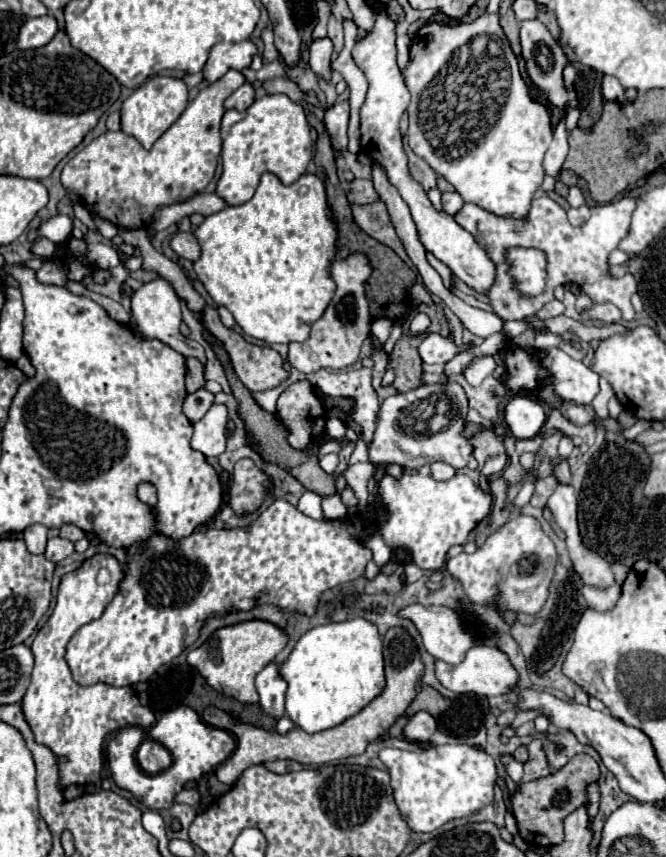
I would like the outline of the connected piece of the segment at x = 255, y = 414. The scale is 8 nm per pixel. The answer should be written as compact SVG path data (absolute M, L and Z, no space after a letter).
M218 351L220 355L218 355L218 359L222 361L222 365L224 365L224 373L226 373L226 377L228 377L228 383L230 383L230 389L232 389L232 395L234 395L234 399L236 399L236 403L238 403L238 413L240 413L240 417L244 419L244 423L246 423L246 439L248 439L248 445L264 459L264 461L270 461L270 463L274 463L274 465L278 465L278 467L282 467L284 471L288 471L290 475L294 475L306 489L310 489L310 491L314 491L314 493L318 493L318 495L330 495L330 493L334 493L334 475L328 475L328 473L324 473L322 469L320 469L320 465L318 465L318 445L316 443L310 443L306 449L294 449L290 443L288 443L288 429L282 425L282 421L274 415L274 413L268 413L268 411L264 411L256 401L254 401L254 397L252 397L252 393L242 385L242 381L236 377L236 373L234 373L234 369L232 369L232 365L230 365L230 359L228 359L228 355L226 355L226 351Z

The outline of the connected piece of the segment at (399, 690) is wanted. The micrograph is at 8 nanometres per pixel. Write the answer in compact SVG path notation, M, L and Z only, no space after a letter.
M402 627L388 629L388 633L384 635L384 667L386 667L386 673L384 673L386 685L384 685L382 693L374 701L370 701L360 713L352 715L348 721L344 721L332 729L326 729L324 733L310 735L310 733L304 733L302 729L292 729L288 735L278 735L278 733L258 729L254 725L238 723L232 719L232 715L228 715L216 707L206 707L202 713L202 721L216 729L224 729L224 731L232 733L236 739L236 749L216 769L218 781L222 781L226 785L234 785L238 781L238 777L242 775L242 771L246 771L248 767L260 765L266 761L276 761L276 759L290 759L290 761L298 761L304 765L320 765L326 761L344 759L344 757L364 753L368 743L382 737L384 731L390 729L390 725L406 711L410 701L420 691L420 679L424 673L424 665L420 661L416 643Z

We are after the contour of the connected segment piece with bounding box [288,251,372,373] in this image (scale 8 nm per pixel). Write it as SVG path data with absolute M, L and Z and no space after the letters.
M360 251L352 253L346 259L332 261L330 277L336 283L334 299L330 301L326 313L312 325L312 333L302 343L290 343L288 361L302 373L314 373L318 369L346 369L358 361L360 345L370 333L370 307L364 293L364 283L372 273L368 257Z

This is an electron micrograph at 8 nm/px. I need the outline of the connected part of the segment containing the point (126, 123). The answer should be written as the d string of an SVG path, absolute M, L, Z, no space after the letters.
M156 75L148 79L144 85L140 85L124 103L120 109L120 125L126 135L132 135L142 143L144 149L152 149L156 139L182 115L182 111L188 105L188 89L182 79L174 77L162 77Z

